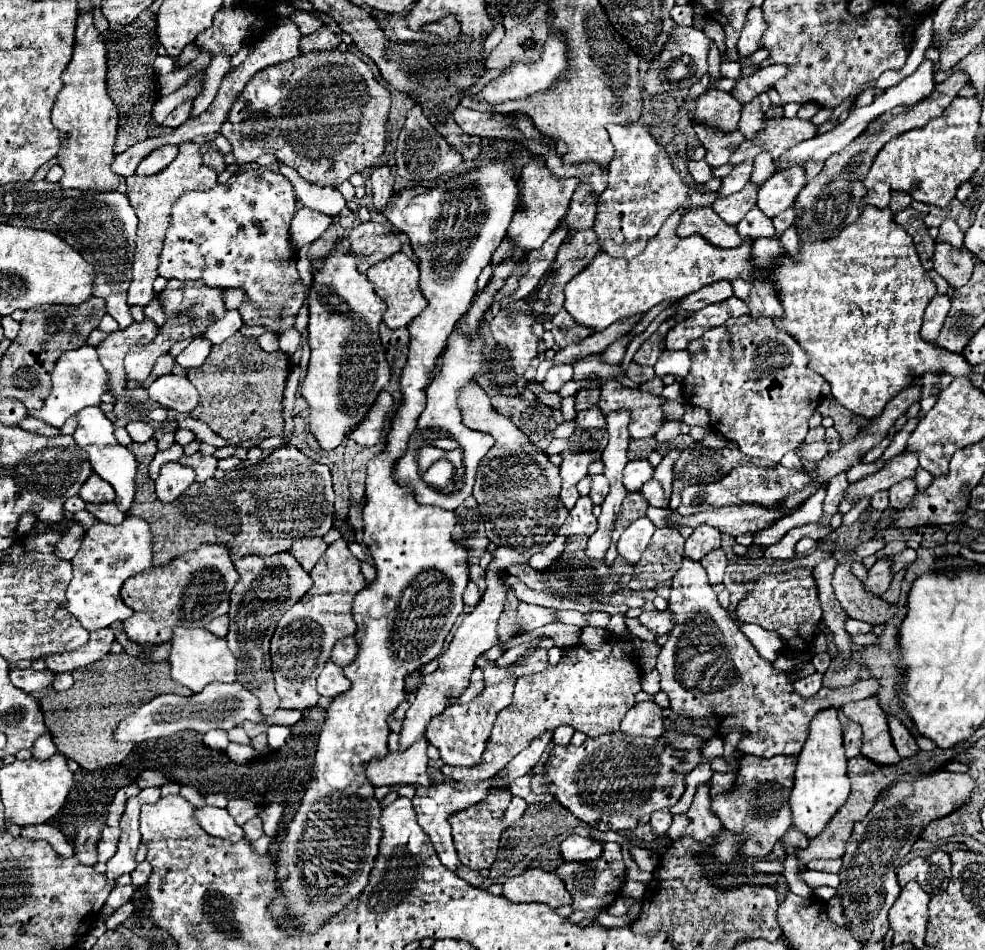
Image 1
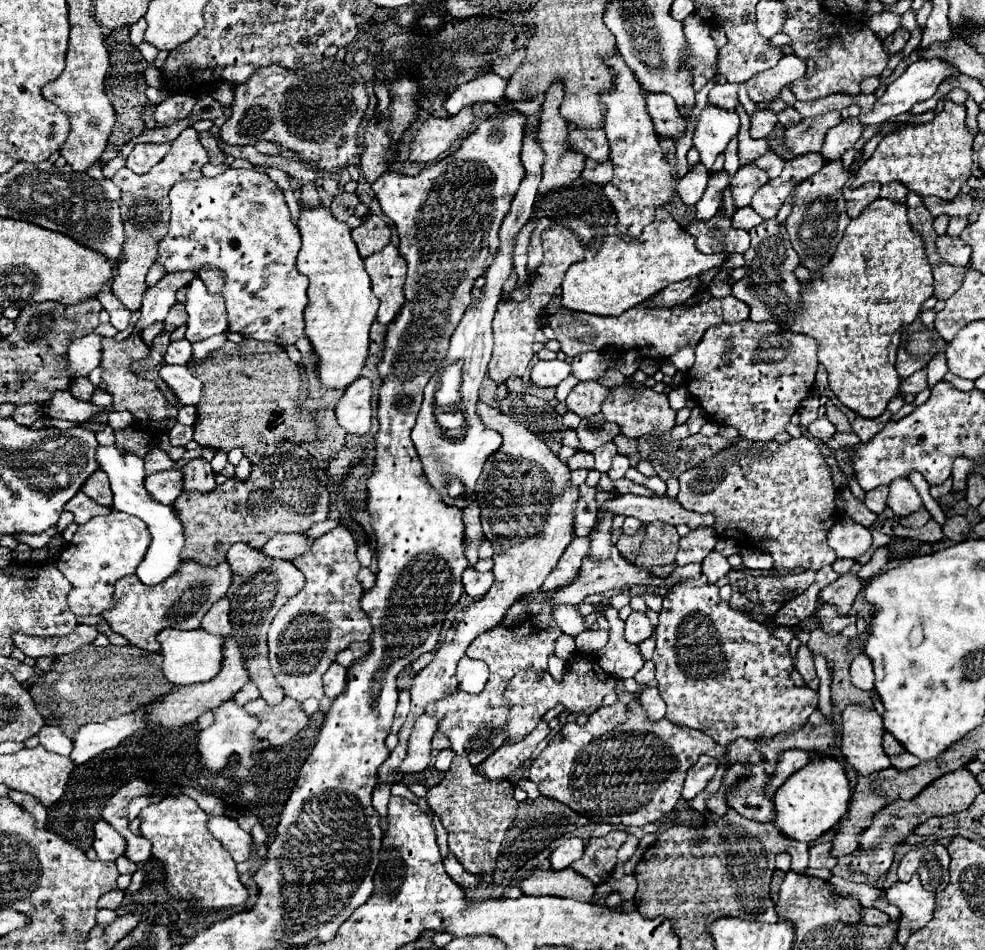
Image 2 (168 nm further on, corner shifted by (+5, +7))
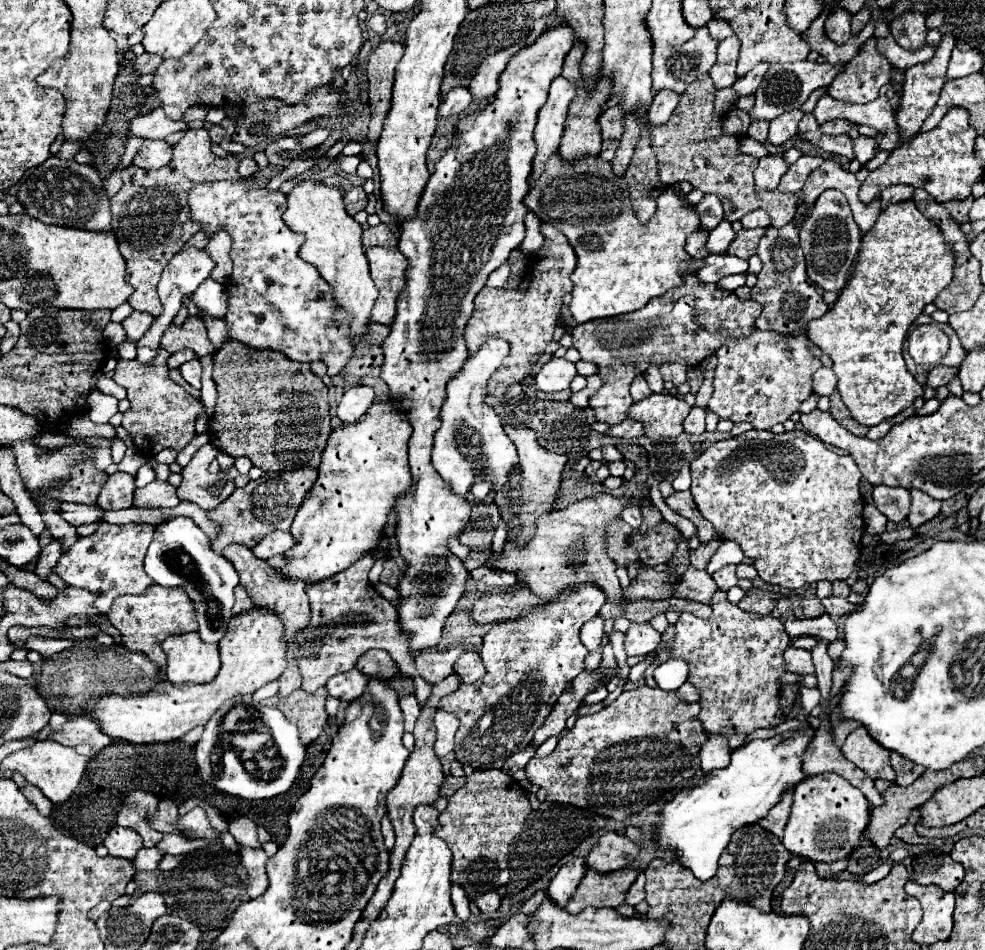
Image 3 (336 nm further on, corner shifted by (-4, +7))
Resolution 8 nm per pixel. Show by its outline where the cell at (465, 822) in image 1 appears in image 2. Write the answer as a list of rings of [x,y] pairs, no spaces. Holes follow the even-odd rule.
[[[455,756],[441,784],[429,788],[425,798],[439,814],[441,824],[449,834],[449,850],[457,856],[463,868],[475,876],[493,874],[505,830],[515,820],[517,800],[513,798],[513,784],[509,780],[479,780],[469,760]]]

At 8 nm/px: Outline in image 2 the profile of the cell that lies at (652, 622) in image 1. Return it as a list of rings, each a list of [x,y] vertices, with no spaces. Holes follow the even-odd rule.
[[[631,612],[625,622],[625,638],[629,642],[643,642],[653,634],[653,624],[649,622],[645,612]]]

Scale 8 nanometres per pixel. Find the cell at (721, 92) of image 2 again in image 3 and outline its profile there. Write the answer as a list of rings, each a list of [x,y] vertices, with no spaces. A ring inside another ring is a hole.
[[[758,64],[756,68],[752,68],[746,76],[738,78],[736,84],[734,84],[734,90],[740,94],[740,96],[746,96],[746,94],[752,94],[756,92],[756,88],[760,86],[766,70],[770,68],[770,64]]]

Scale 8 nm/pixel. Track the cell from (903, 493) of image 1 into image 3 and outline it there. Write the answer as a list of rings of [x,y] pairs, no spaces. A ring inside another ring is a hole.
[[[910,490],[910,494],[912,494],[912,508],[908,514],[908,522],[912,528],[922,526],[924,522],[932,520],[940,512],[940,500],[920,490]]]

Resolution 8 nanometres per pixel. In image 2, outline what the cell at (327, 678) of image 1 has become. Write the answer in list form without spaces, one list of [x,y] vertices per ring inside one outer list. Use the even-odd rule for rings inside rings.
[[[333,662],[329,666],[329,670],[323,674],[323,684],[325,684],[325,694],[329,698],[339,696],[347,684],[347,670],[343,666],[339,666],[337,662]]]

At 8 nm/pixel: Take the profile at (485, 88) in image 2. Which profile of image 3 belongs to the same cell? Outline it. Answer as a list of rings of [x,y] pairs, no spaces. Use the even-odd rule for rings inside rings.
[[[452,88],[440,102],[438,106],[438,116],[448,118],[448,116],[458,116],[464,112],[470,104],[470,90],[468,88]]]

